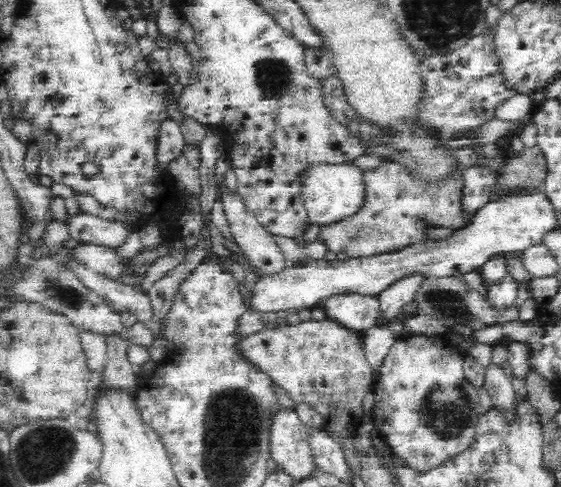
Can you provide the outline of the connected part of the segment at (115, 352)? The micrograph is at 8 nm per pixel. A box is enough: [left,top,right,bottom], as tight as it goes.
[102,332,140,395]

